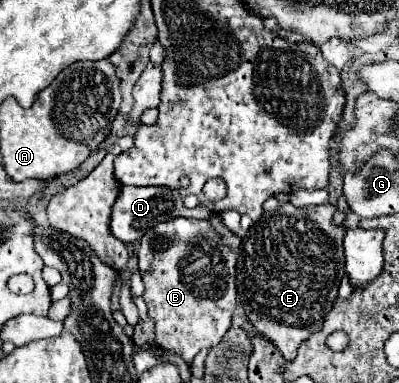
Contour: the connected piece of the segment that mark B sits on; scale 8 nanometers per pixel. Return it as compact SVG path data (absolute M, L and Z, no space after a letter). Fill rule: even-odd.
M185 217L159 223L141 237L137 259L145 283L143 299L149 317L155 321L157 343L181 355L187 363L191 363L201 349L217 347L231 327L235 311L237 257L221 243L211 223Z

